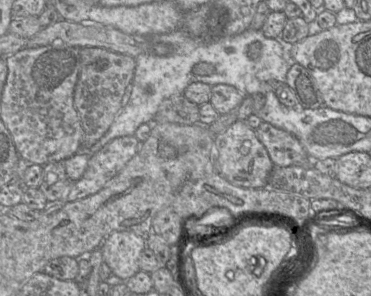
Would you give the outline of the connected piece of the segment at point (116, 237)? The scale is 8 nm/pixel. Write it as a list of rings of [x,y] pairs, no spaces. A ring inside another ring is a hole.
[[[114,231],[100,246],[103,261],[114,275],[127,280],[139,269],[139,257],[146,247],[145,235],[132,231]]]

